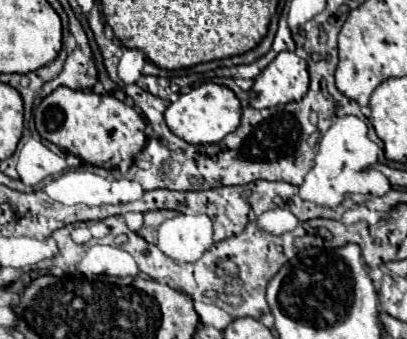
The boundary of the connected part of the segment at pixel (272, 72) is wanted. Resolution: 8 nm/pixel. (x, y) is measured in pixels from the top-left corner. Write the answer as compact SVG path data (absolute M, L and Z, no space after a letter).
M282 51L262 69L250 89L250 105L256 109L300 101L310 85L308 65L292 51Z

